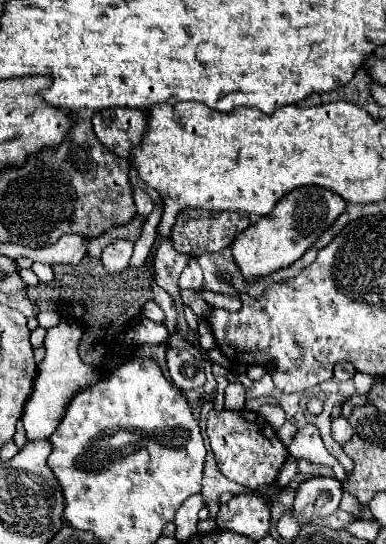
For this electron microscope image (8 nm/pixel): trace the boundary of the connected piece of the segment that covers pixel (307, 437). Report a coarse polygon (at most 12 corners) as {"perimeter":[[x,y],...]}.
{"perimeter":[[314,424],[294,434],[288,454],[296,460],[330,466],[344,484],[348,472],[324,448]]}

